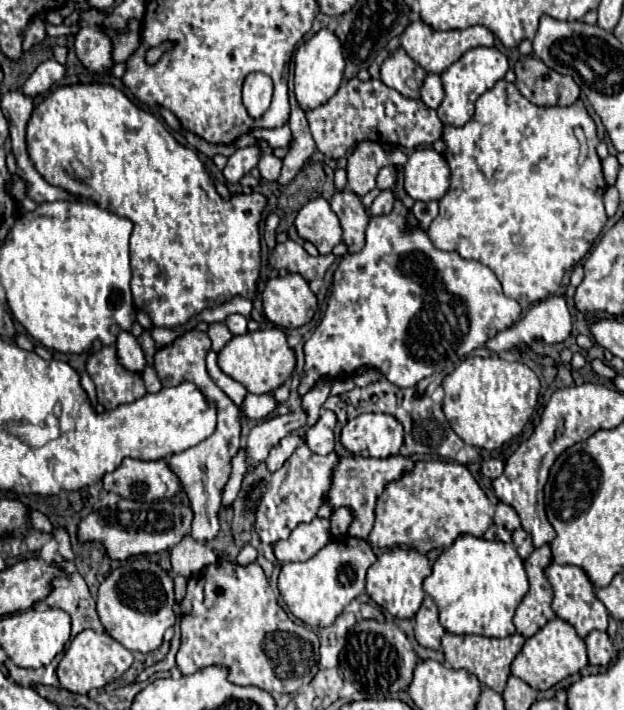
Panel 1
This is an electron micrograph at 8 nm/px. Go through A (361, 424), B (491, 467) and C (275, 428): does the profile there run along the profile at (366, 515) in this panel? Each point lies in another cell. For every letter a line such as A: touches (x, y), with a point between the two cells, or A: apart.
A: touches (377, 457)
B: apart
C: apart

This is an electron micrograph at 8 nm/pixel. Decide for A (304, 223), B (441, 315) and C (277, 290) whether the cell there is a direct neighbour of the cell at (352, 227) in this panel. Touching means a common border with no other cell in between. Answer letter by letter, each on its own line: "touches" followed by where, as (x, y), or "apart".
A: touches (337, 219)
B: touches (365, 238)
C: apart

